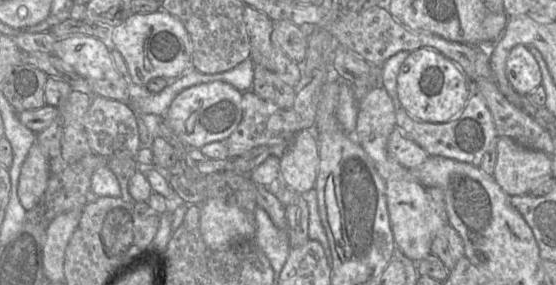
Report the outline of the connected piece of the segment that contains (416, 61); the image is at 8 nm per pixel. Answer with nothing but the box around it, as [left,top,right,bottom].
[397,48,473,123]

